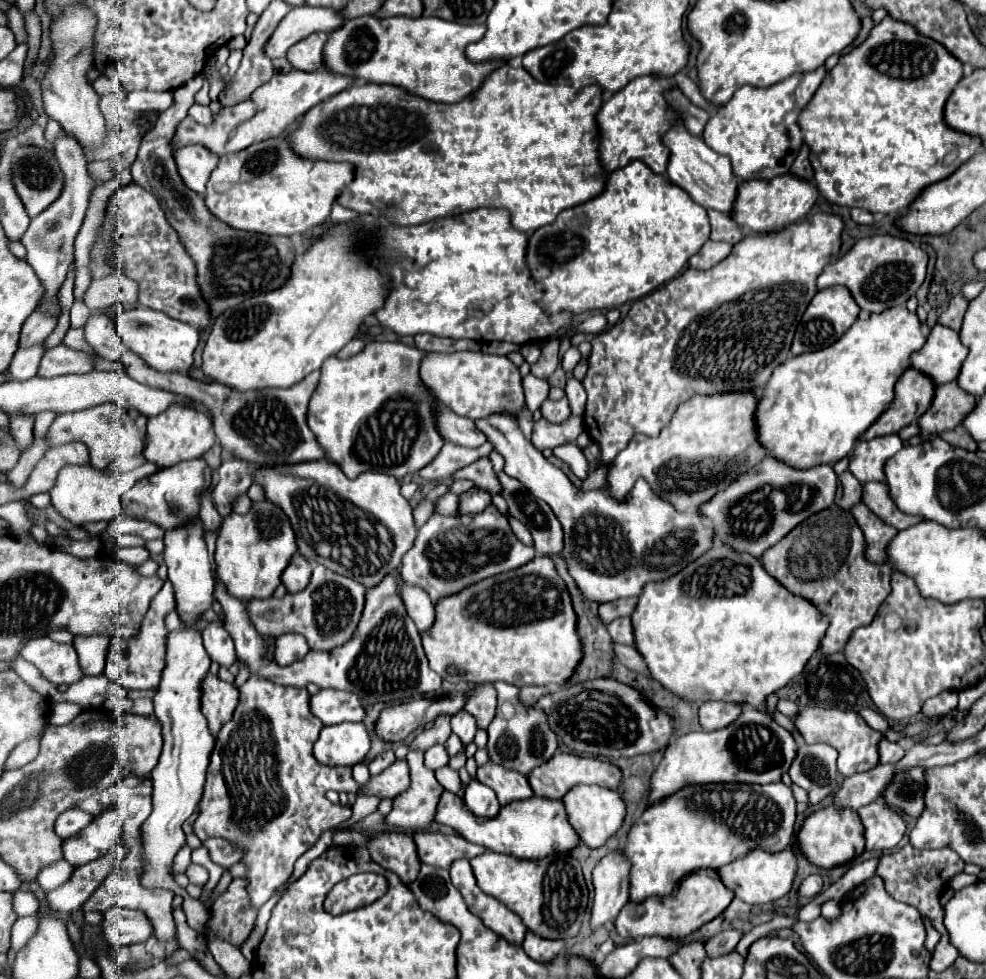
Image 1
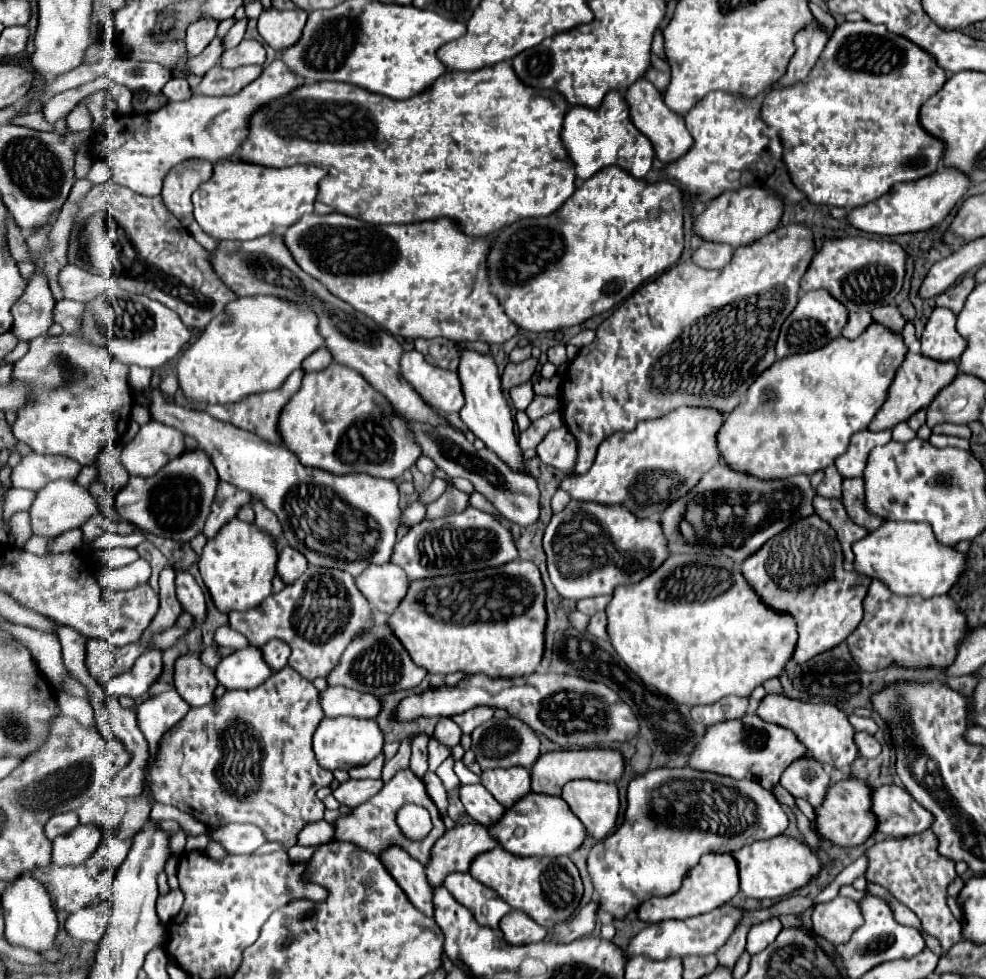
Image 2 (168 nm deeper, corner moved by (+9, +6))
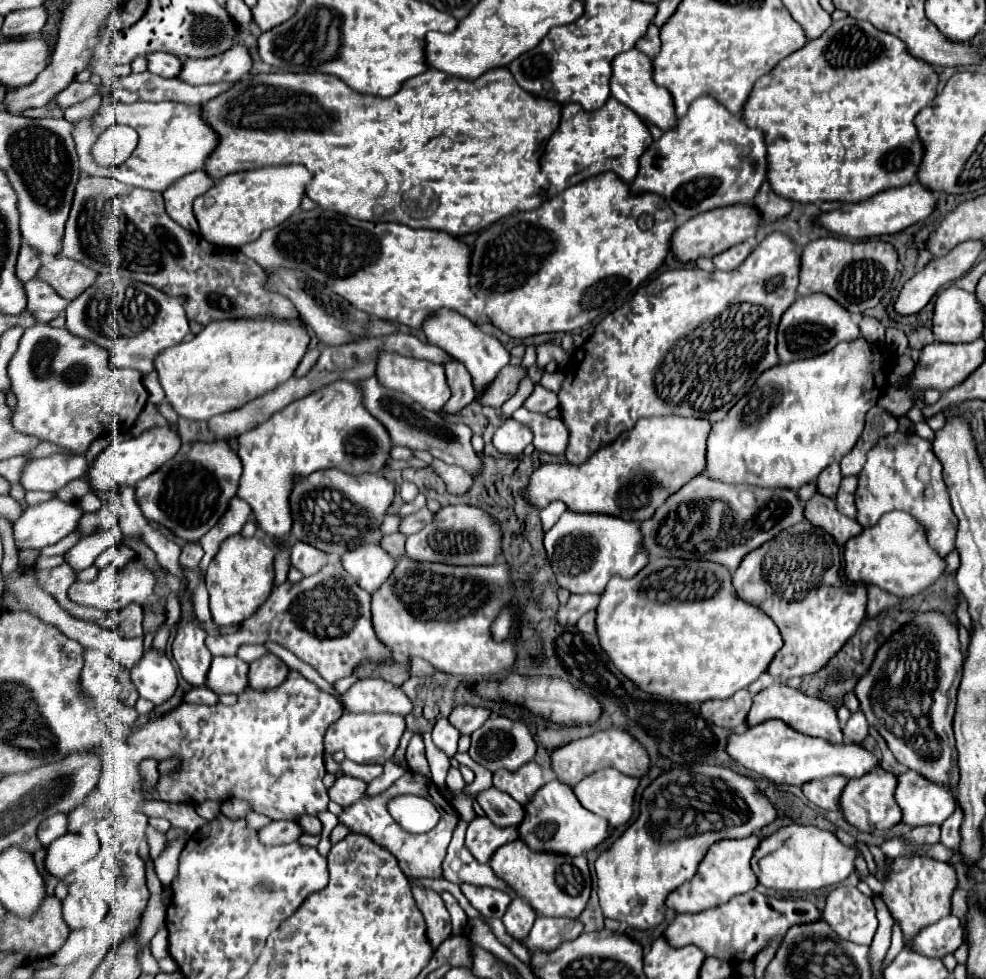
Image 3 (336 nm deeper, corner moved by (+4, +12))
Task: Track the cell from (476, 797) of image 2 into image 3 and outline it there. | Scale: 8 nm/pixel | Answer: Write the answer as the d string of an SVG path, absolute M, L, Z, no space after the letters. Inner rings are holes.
M496 788L478 792L476 802L496 826L518 826L524 818L524 808L504 792L496 792Z

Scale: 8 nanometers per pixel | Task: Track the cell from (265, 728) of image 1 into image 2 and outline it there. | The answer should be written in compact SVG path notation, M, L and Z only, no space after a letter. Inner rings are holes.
M289 665L253 690L229 690L207 706L191 708L181 722L163 734L145 778L145 786L151 794L139 794L127 800L127 812L117 836L131 838L135 830L147 822L151 802L159 802L191 814L209 828L219 828L231 822L255 824L263 828L269 842L279 842L285 848L295 846L297 834L303 826L323 818L325 806L315 792L329 786L333 780L331 770L321 768L311 750L311 736L323 718L325 714L319 704L319 690Z

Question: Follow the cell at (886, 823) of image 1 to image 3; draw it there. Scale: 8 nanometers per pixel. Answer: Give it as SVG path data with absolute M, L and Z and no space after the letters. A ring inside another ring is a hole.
M914 770L898 776L894 798L902 810L902 822L910 828L942 824L954 812L952 792L928 782Z

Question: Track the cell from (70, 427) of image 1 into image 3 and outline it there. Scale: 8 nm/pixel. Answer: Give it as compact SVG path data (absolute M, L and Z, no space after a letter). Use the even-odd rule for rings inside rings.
M36 324L22 334L18 350L8 364L8 376L12 392L16 394L16 408L12 414L14 428L74 454L84 454L96 438L114 430L116 424L122 424L122 430L130 430L148 400L142 374L136 372L136 368L114 370L108 364L108 352L104 352L104 348L72 336L66 328L52 328L48 324Z

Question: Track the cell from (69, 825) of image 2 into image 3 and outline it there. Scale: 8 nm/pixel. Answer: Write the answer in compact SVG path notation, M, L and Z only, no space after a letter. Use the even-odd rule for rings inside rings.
M54 814L50 818L46 818L40 828L38 828L38 838L44 844L44 848L48 848L56 838L68 834L68 816L66 814Z

